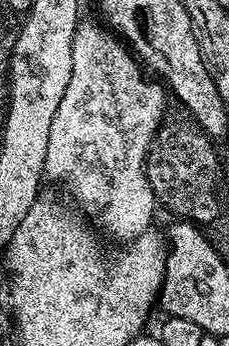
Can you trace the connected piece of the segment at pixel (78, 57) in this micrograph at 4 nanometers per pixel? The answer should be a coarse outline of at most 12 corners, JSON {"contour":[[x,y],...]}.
{"contour":[[80,20],[45,147],[113,240],[150,230],[165,89]]}

